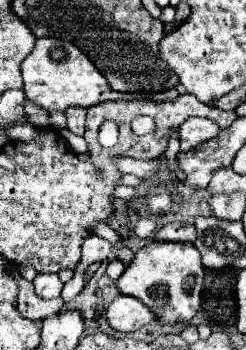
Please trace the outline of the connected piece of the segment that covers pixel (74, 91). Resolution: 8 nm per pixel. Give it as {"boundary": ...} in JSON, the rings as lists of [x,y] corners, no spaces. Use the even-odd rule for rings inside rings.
{"boundary":[[[37,38],[33,52],[23,60],[23,80],[27,100],[45,110],[67,110],[71,106],[89,108],[105,100],[133,100],[147,98],[145,94],[125,94],[115,92],[107,84],[105,76],[95,68],[95,64],[71,42],[59,38]]]}

